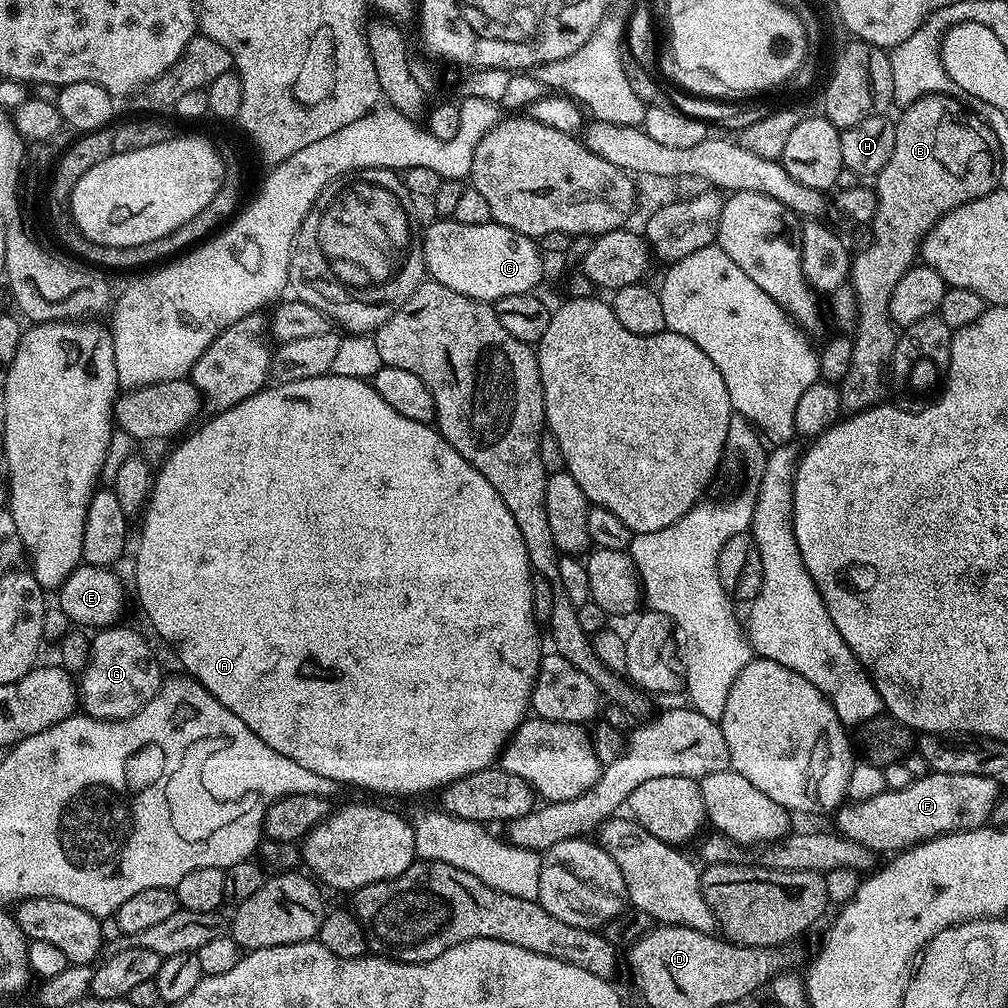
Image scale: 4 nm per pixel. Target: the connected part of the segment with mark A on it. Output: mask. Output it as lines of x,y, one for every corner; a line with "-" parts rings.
329,374
318,378
302,378
302,382
265,386
250,398
238,402
238,406
230,406
208,419
212,420
206,421
204,425
201,423
179,441
181,444
165,458
164,465
155,473
152,495
148,497
148,507
142,513
144,525
140,528
140,545
136,548
136,596
153,630
176,651
184,667
181,669
197,680
211,696
218,698
218,702
222,702
230,714
238,714
238,718
242,718
242,722
246,722
246,726
250,726
250,730
254,730
254,734
258,734
258,738
262,738
270,750
278,750
278,754
285,758
294,758
298,766
314,770
314,774
322,774
322,778
332,781
336,786
353,784
356,788
381,792
384,796
416,796
419,792
432,792
435,788
443,790
466,774
493,767
505,744
516,733
516,727
523,724
529,715
542,655
540,636
536,633
538,621
532,612
534,565
528,561
526,542
522,542
522,534
518,534
518,522
514,522
510,510
506,510
506,502
498,498
498,490
494,490
494,486
490,486
490,482
486,482
486,478
482,478
482,474
478,474
478,470
474,470
474,466
470,466
470,462
466,462
466,458
462,458
462,454
458,454
458,450
454,450
432,424
410,422
410,418
398,414
398,410
392,409
367,379

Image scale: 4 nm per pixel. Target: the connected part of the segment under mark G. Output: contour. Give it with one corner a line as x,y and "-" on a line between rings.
124,627
102,628
91,637
90,658
78,680
83,711
99,720
125,720
138,714
158,694
162,683
160,664
151,646
134,629

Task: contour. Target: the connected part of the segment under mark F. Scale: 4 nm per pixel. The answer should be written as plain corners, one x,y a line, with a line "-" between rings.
930,771
926,776
913,779
906,790
885,790
868,801
861,803
848,802
835,813
835,827
840,835
866,846
877,854
899,854
907,849
915,848
918,844
925,844
935,836
944,836
947,832
968,832
971,828
979,828
989,823
992,808
995,807
1001,795
997,777
975,776
974,774
942,774

